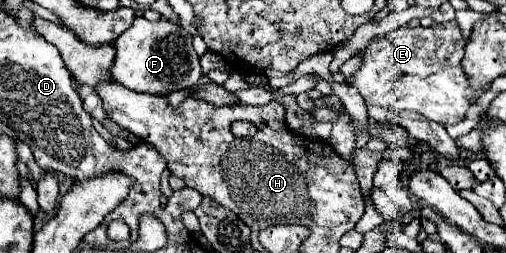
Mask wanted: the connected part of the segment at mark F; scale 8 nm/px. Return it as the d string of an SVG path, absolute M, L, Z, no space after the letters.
M143 16L135 18L131 28L127 28L113 44L117 54L111 66L111 78L133 92L151 96L169 96L171 92L187 90L201 78L199 56L191 42L193 36L179 24L165 18L159 22L149 22Z

